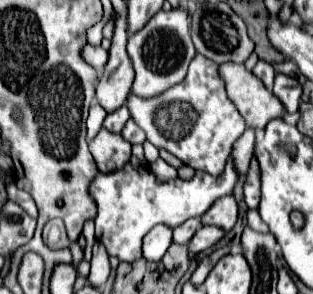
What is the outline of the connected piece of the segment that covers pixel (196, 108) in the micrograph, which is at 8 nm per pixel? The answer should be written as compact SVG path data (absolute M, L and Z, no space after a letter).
M195 54L191 60L185 80L161 96L143 100L131 94L129 112L131 118L145 130L147 140L151 140L157 148L165 148L183 164L189 164L195 170L205 170L211 176L219 176L219 172L223 172L233 142L245 130L243 116L227 98L223 80L217 72L217 64L199 54Z

